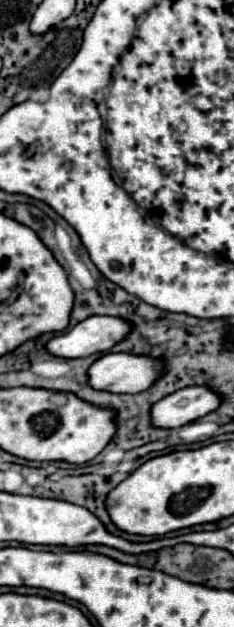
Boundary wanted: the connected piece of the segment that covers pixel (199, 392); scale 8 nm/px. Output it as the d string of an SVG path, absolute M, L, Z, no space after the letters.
M184 387L182 391L176 391L166 399L154 403L152 425L164 429L182 427L216 409L218 395L214 395L210 387Z

